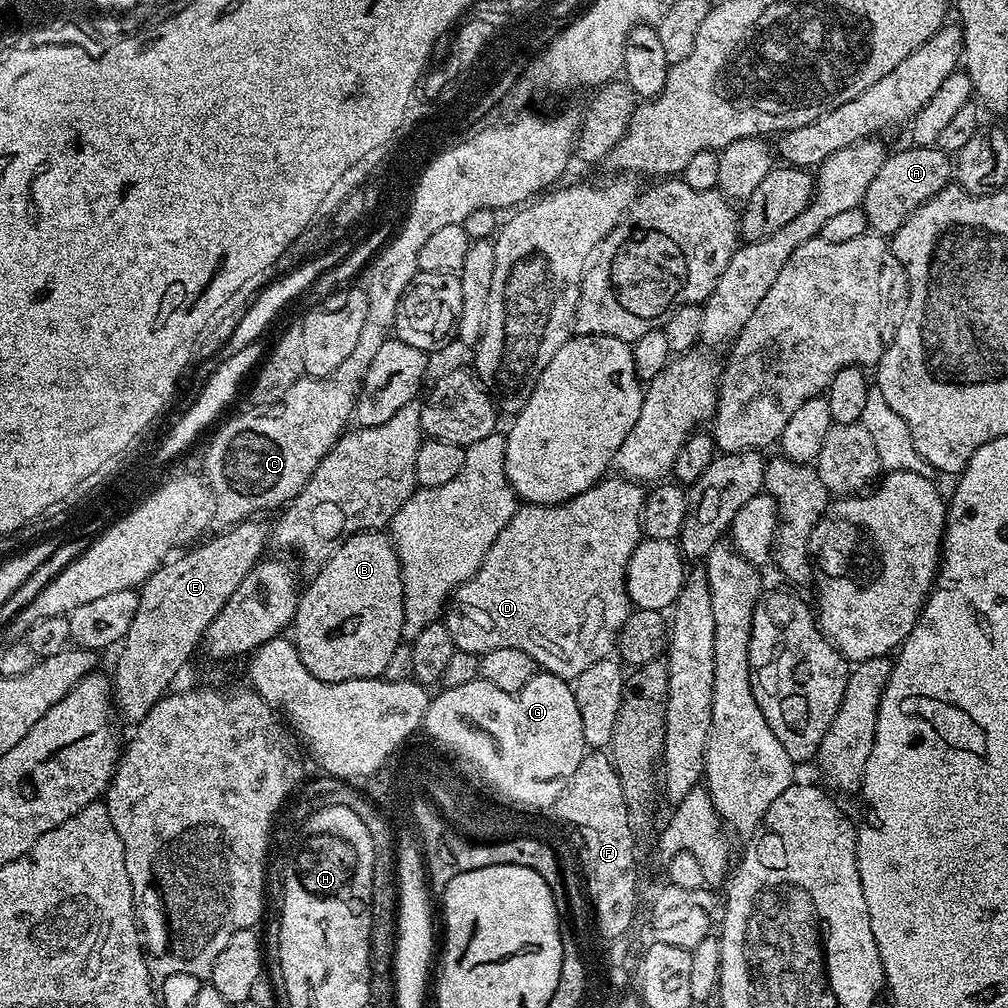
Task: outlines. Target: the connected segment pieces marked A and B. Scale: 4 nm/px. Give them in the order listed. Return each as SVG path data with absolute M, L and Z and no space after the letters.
M907 146L901 152L885 155L882 170L874 174L874 182L866 186L863 202L864 216L875 235L890 238L934 194L949 187L954 176L954 164L943 150L935 146L917 148Z
M383 531L357 532L342 541L332 557L315 569L316 577L299 593L296 617L290 625L290 639L296 645L302 666L322 682L374 680L383 677L386 662L404 636L404 587L396 548Z

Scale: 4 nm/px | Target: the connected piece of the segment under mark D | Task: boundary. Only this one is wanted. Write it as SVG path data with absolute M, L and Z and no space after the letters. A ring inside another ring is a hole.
M612 474L601 479L599 484L586 489L585 492L578 494L572 500L567 500L565 504L525 503L523 506L517 507L510 522L506 522L502 534L498 534L498 538L494 538L494 546L490 546L490 550L486 550L486 558L482 558L482 566L478 566L476 573L465 584L460 585L450 597L450 603L446 608L446 625L453 636L455 647L462 652L477 654L503 648L522 650L522 654L530 654L533 662L543 671L561 676L562 679L569 682L575 681L576 676L582 674L582 670L594 666L594 662L605 659L617 647L617 636L630 613L628 563L642 539L641 516L646 497L645 489L640 488L643 487L637 481L627 479L619 474Z

